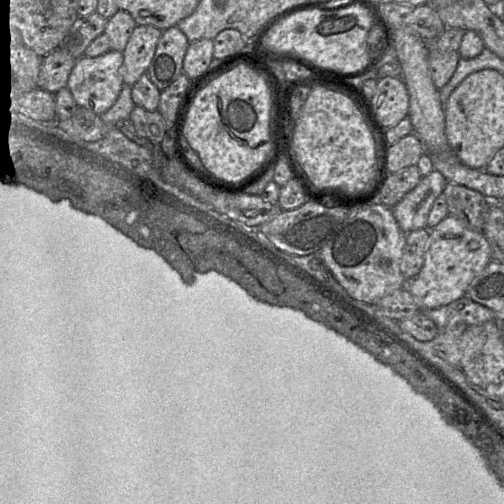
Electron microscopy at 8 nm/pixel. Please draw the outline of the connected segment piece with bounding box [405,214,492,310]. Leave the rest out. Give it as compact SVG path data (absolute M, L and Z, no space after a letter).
M449 214L430 229L430 239L425 252L424 264L406 288L421 310L448 305L464 296L472 281L492 260L492 249L482 232L469 228L457 217Z

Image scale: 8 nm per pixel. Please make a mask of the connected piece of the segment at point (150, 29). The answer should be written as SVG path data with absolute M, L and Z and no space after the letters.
M136 25L123 50L121 76L124 84L132 86L147 72L162 31L151 25Z

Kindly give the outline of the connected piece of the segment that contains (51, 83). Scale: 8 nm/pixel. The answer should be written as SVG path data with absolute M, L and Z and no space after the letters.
M54 49L53 54L48 53L42 58L38 75L38 85L51 93L57 93L67 88L68 78L76 63L75 58L62 49Z

